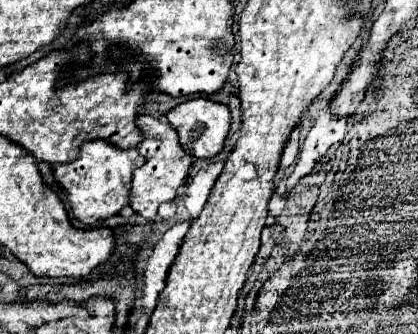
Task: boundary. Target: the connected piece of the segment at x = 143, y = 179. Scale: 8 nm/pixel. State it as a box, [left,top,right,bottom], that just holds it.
[130,115,194,221]

